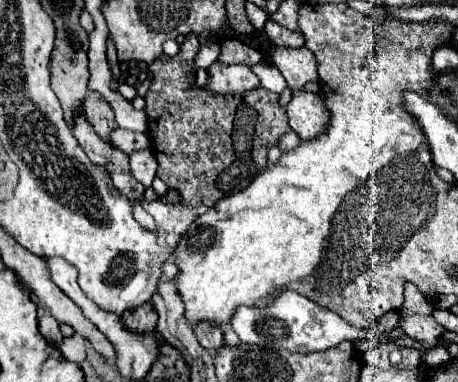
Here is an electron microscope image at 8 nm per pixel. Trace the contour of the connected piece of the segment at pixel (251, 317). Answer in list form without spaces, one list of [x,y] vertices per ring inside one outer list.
[[[292,289],[280,291],[280,295],[268,301],[266,307],[254,307],[254,305],[238,307],[230,319],[230,325],[244,343],[260,345],[260,347],[274,347],[274,349],[290,349],[296,353],[324,351],[324,349],[338,345],[340,341],[356,341],[356,339],[372,337],[370,329],[350,327],[334,311],[314,305],[314,301],[310,301],[308,297]]]

